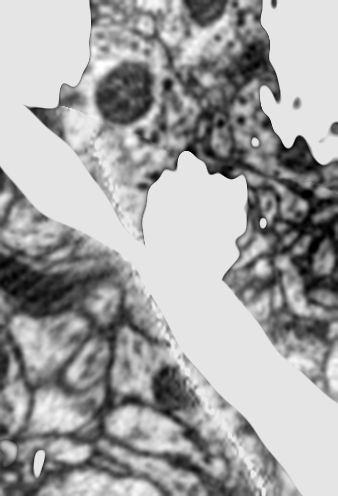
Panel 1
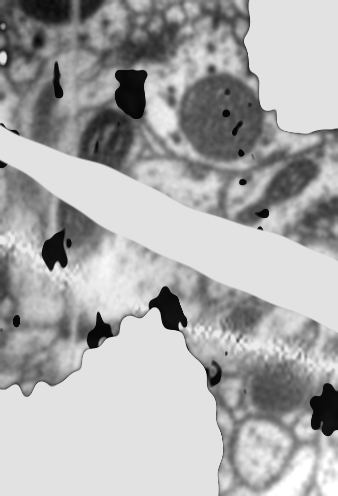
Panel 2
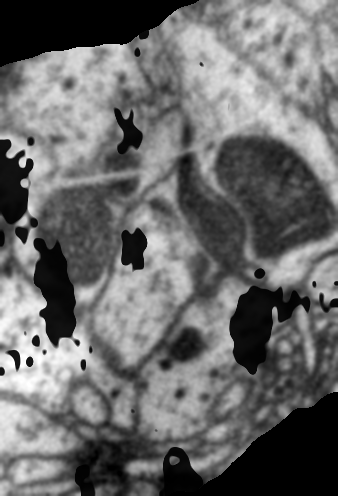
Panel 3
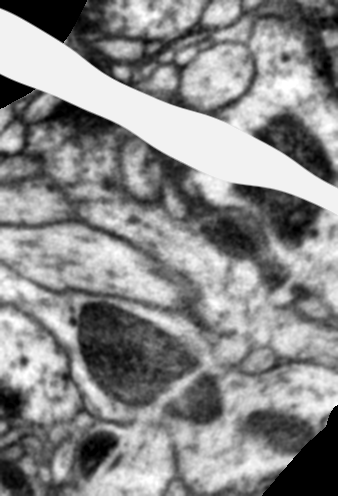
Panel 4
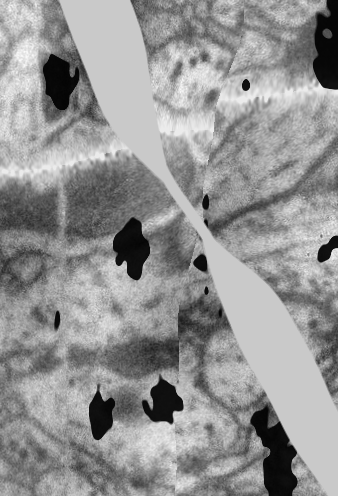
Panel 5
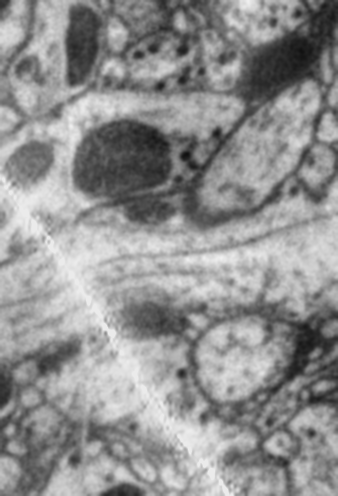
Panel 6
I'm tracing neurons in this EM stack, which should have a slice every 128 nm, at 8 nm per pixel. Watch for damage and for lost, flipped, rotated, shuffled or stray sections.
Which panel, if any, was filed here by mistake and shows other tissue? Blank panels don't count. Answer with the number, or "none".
1

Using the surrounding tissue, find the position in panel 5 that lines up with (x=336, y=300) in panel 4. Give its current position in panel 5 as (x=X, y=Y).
(x=21, y=368)

